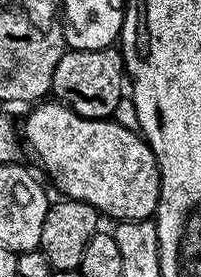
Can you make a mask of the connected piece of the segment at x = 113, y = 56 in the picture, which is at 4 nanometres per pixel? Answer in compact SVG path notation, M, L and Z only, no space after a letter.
M64 49L57 68L53 71L51 94L64 106L86 118L111 118L119 101L125 98L125 67L118 49Z

